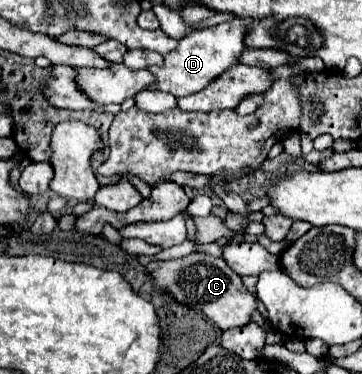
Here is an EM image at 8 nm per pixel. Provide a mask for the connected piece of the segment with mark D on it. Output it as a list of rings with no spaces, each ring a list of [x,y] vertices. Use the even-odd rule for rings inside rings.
[[[234,18],[230,22],[222,22],[210,28],[190,32],[178,42],[178,46],[172,52],[164,54],[162,66],[148,68],[154,76],[154,82],[148,86],[148,90],[168,92],[176,98],[188,96],[192,92],[200,92],[204,84],[210,84],[216,76],[220,76],[220,72],[236,64],[236,56],[240,54],[240,50],[244,50],[244,30],[246,30],[246,22]]]

